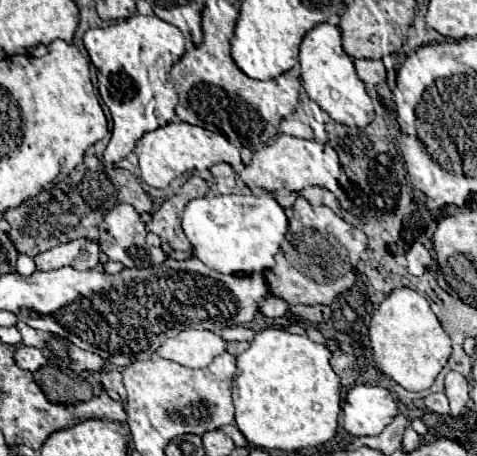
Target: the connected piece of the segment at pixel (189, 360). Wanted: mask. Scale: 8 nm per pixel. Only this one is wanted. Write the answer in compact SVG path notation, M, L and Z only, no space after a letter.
M183 330L159 348L159 356L187 368L207 368L225 350L227 342L211 330Z

